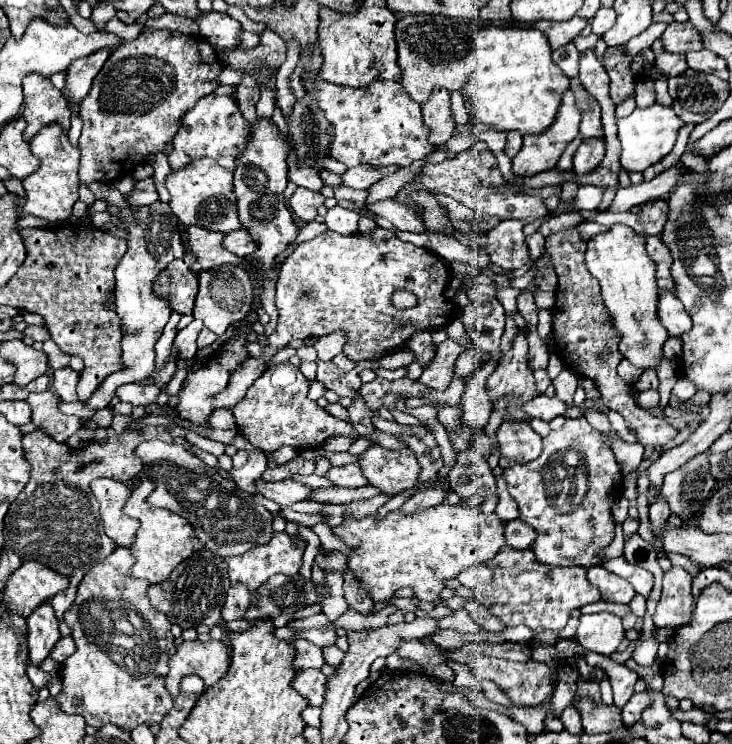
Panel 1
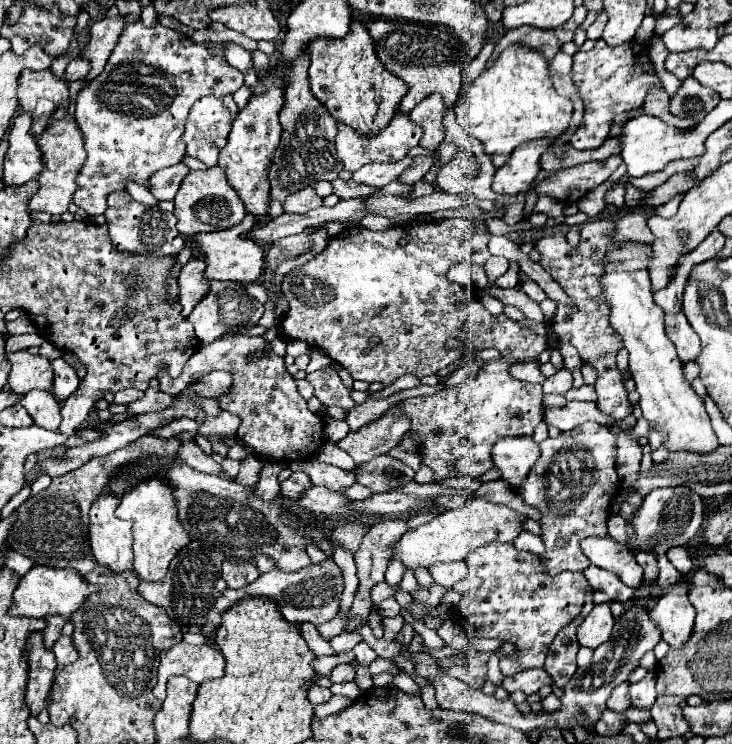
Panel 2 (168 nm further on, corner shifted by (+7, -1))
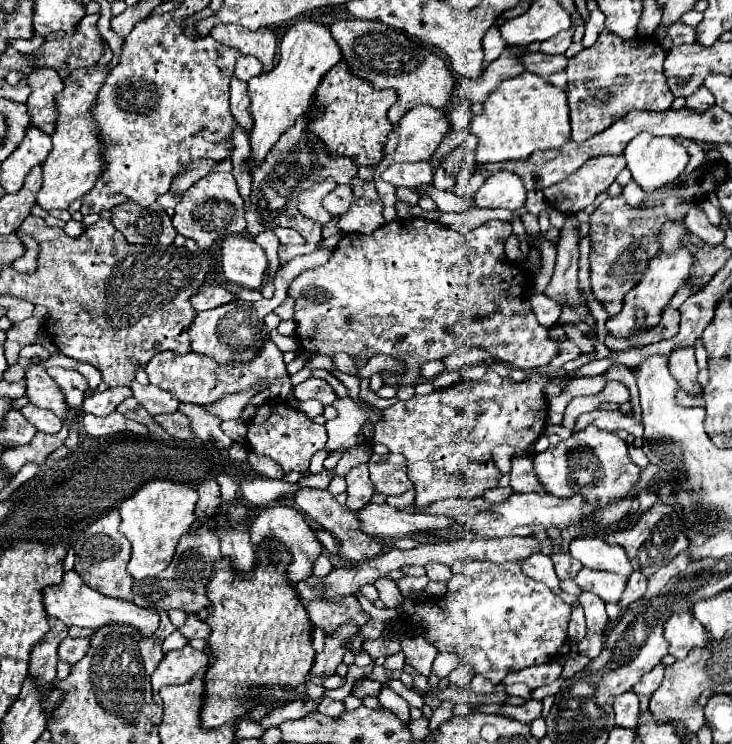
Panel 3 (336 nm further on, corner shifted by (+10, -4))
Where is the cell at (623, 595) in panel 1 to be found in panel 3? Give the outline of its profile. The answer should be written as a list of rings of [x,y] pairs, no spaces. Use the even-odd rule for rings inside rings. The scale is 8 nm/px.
[[[581,568],[573,580],[581,590],[597,594],[603,602],[619,602],[621,592],[627,586],[627,576],[593,570],[593,568]]]

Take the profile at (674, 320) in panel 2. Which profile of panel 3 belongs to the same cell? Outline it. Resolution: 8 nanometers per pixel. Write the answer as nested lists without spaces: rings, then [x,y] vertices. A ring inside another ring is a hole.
[[[681,348],[675,350],[669,358],[669,370],[671,376],[677,378],[677,384],[681,390],[685,390],[691,396],[701,396],[703,388],[697,382],[697,364],[695,364],[695,352],[693,348]]]

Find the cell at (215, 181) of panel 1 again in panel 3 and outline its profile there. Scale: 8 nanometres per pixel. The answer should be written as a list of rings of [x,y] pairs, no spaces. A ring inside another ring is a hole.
[[[213,172],[209,174],[209,178],[203,178],[201,182],[197,182],[197,186],[191,186],[175,208],[173,226],[181,236],[193,238],[201,250],[213,248],[229,234],[243,234],[245,232],[243,198],[237,192],[237,182],[233,174]]]

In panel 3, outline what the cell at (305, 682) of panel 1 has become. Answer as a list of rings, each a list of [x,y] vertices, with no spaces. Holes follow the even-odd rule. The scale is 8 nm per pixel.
[[[323,698],[317,710],[319,710],[321,714],[325,714],[325,716],[329,716],[329,718],[337,720],[337,718],[341,718],[341,714],[345,712],[345,704],[343,704],[343,702],[335,702],[335,700],[329,700],[329,698]]]

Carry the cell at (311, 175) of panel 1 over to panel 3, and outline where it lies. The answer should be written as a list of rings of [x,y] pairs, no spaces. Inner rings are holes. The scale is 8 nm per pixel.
[[[337,186],[325,200],[323,200],[323,208],[331,214],[331,216],[343,216],[349,206],[353,204],[355,196],[353,196],[353,190],[351,186]]]

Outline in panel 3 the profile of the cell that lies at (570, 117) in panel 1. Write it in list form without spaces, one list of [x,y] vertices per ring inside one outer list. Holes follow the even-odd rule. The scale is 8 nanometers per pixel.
[[[495,174],[485,180],[475,194],[475,206],[519,210],[525,204],[525,194],[527,190],[521,186],[521,178],[513,178],[513,174]]]

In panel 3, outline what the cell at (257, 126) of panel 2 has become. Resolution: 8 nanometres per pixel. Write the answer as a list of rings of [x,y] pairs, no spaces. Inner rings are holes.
[[[311,20],[295,22],[283,36],[279,44],[279,64],[269,74],[259,74],[247,82],[249,98],[251,98],[251,114],[253,114],[253,130],[249,134],[251,142],[251,158],[247,162],[253,168],[253,162],[261,162],[265,154],[273,148],[273,144],[281,138],[281,134],[295,124],[295,120],[305,114],[311,106],[313,94],[321,82],[321,78],[341,60],[341,52],[333,42],[329,28]]]

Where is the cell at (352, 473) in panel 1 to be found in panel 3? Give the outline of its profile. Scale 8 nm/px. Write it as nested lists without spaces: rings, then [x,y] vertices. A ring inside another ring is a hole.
[[[371,454],[369,474],[373,478],[375,490],[387,496],[403,494],[413,488],[413,482],[407,476],[405,458],[401,454]]]

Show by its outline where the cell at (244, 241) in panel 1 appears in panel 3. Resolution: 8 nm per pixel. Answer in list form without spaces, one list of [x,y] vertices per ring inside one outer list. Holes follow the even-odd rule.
[[[277,228],[275,230],[277,238],[281,244],[305,244],[305,238],[297,232],[297,230],[291,230],[291,228]]]

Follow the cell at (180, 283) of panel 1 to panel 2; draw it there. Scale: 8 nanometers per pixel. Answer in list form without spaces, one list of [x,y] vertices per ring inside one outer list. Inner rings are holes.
[[[192,257],[180,271],[178,285],[180,285],[182,317],[188,317],[194,305],[204,297],[204,291],[208,291],[208,281],[204,279],[204,267],[206,263],[200,257]]]

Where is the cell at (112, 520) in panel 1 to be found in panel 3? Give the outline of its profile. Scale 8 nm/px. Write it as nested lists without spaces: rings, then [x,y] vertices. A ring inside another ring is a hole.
[[[111,510],[107,516],[99,518],[83,534],[77,536],[77,542],[73,546],[75,556],[77,556],[75,572],[85,580],[87,586],[101,592],[103,596],[127,600],[131,598],[131,584],[133,584],[133,578],[127,572],[127,562],[131,558],[131,546],[129,546],[129,540],[123,534],[119,534],[117,530],[119,524],[121,524],[119,512]]]

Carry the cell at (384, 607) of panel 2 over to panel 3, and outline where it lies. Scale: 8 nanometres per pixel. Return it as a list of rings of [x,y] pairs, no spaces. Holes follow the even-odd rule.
[[[379,578],[379,582],[375,580],[375,588],[379,592],[379,598],[383,600],[385,608],[397,608],[401,602],[403,602],[403,596],[397,588],[397,584],[393,580],[386,578]]]

